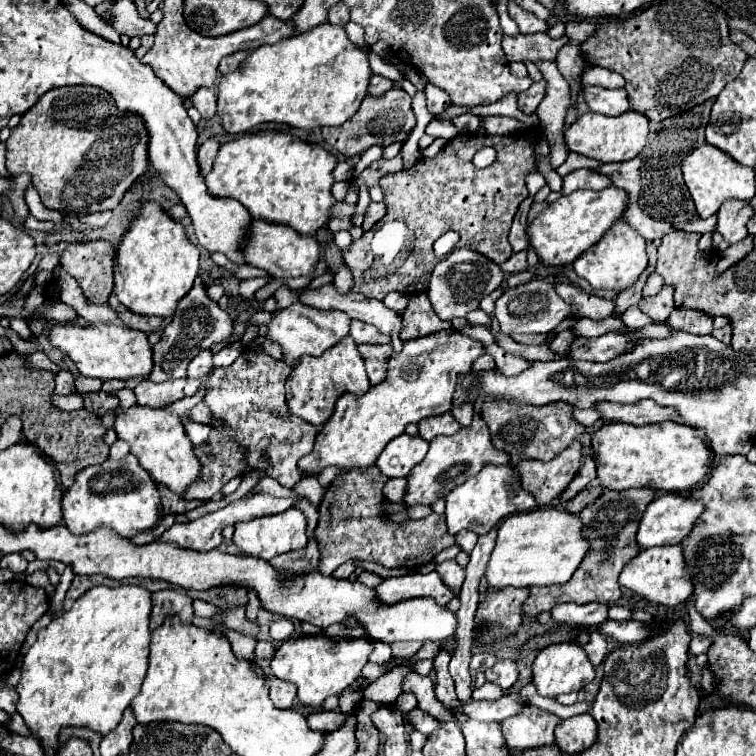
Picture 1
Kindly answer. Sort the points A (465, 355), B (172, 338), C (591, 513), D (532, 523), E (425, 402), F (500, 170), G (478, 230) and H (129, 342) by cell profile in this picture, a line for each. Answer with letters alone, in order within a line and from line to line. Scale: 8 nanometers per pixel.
A E
B
C
D
F G
H

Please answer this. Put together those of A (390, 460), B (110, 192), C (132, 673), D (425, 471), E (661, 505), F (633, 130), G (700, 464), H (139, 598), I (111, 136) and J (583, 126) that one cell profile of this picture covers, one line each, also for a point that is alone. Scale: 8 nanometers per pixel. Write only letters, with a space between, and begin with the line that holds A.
A
B I
C H
D
E
F J
G

